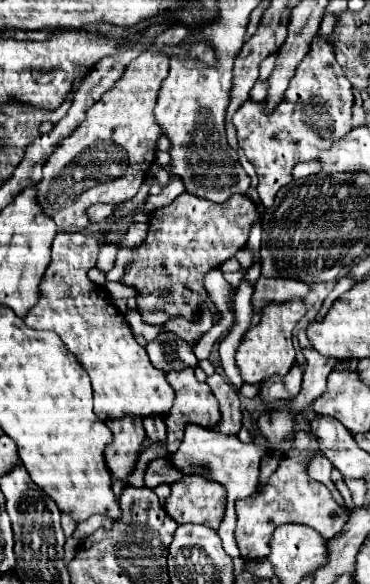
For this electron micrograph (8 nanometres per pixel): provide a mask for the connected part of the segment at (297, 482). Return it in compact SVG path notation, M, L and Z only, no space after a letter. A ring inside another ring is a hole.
M299 433L293 441L293 449L281 459L277 471L269 477L269 483L261 487L257 493L253 493L251 497L239 499L235 503L235 509L237 509L235 539L243 559L255 561L255 559L267 557L271 553L269 541L273 537L273 531L283 523L309 525L317 529L325 539L333 539L337 533L341 533L343 525L347 523L345 511L333 501L329 489L323 483L309 479L309 473L305 467L305 455L309 445L311 445L311 437L307 433Z

